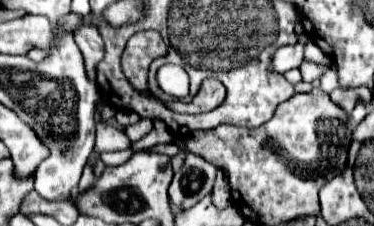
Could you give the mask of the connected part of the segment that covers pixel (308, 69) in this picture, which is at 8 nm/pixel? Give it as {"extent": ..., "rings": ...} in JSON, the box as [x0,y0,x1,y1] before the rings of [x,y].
{"extent":[299,62,325,82],"rings":[[[303,62],[303,64],[299,66],[299,70],[301,70],[301,76],[303,76],[305,82],[313,82],[315,78],[321,78],[321,74],[325,72],[323,66],[313,64],[313,62]]]}

